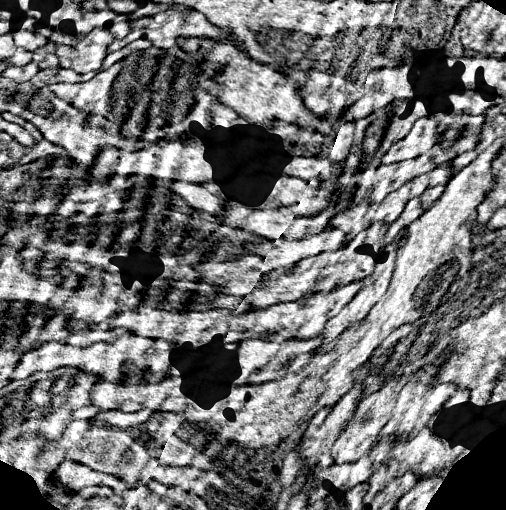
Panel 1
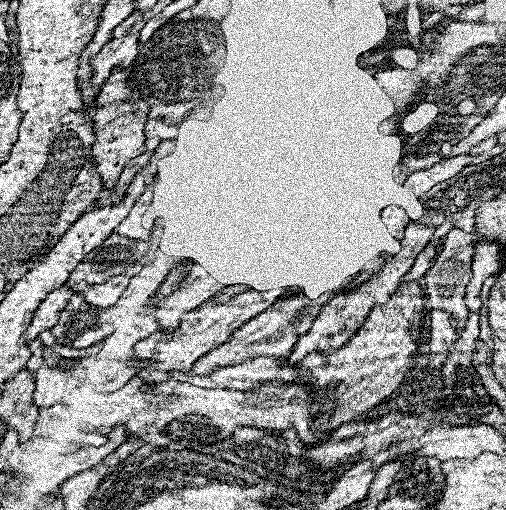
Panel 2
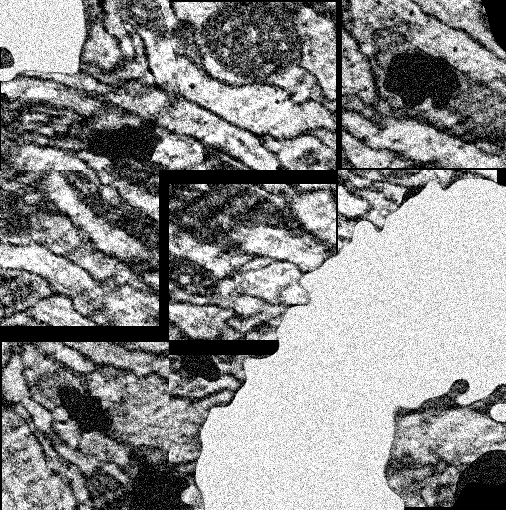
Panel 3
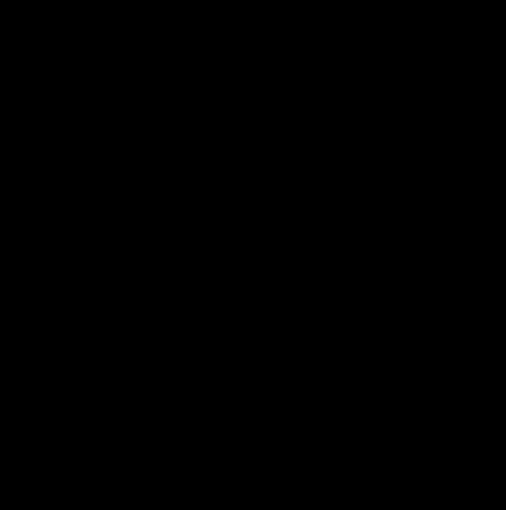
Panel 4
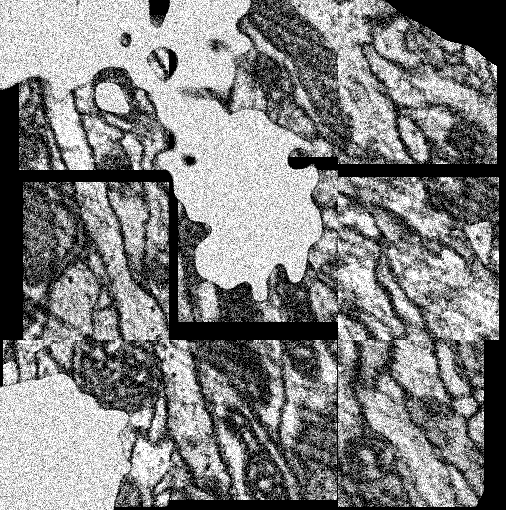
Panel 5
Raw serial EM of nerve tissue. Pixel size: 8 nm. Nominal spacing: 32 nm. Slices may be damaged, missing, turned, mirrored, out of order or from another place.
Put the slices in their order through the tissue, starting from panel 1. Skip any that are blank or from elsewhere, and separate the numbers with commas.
1, 2, 3, 5

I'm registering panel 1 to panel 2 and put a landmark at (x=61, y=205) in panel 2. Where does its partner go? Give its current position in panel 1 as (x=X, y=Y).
(x=346, y=75)

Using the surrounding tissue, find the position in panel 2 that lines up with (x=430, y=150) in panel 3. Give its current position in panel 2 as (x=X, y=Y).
(x=82, y=243)

